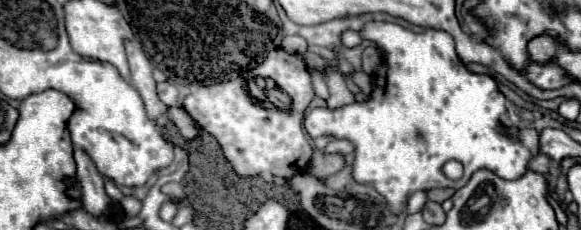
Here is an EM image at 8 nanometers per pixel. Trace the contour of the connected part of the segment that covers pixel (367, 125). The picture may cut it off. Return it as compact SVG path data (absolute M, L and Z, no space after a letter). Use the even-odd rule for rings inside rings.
M370 22L370 24L364 26L364 30L362 30L360 34L362 34L362 38L368 38L368 40L376 42L378 48L386 54L386 62L384 62L384 64L378 68L378 72L374 74L374 76L376 76L376 84L374 84L372 98L370 98L368 102L362 102L362 104L360 104L360 102L354 102L354 104L342 106L342 108L338 108L338 110L314 108L314 110L310 110L310 112L306 114L306 118L304 118L304 128L306 128L306 132L308 132L312 138L318 138L318 136L322 136L322 134L332 134L332 136L336 136L336 138L348 138L348 140L352 140L354 146L356 146L356 152L354 152L356 160L354 160L354 172L352 172L354 180L356 180L356 182L362 182L362 184L368 184L368 182L374 184L374 188L388 200L388 206L390 206L390 210L392 210L394 214L400 214L402 204L406 202L406 198L408 198L412 192L416 192L416 190L428 190L428 188L460 188L460 186L466 184L466 178L470 178L470 174L472 174L474 170L480 170L480 168L494 170L498 176L502 176L502 178L506 178L506 180L520 178L520 176L526 172L530 156L538 154L538 130L520 130L520 132L518 132L518 138L520 138L520 140L512 140L510 136L506 136L506 134L502 134L500 130L496 130L498 120L506 114L506 98L504 98L504 94L498 90L496 82L494 82L488 74L474 74L474 72L470 72L470 70L462 64L462 60L460 60L458 54L456 54L456 48L454 48L454 38L452 38L448 32L444 32L444 30L412 32L412 30L402 28L400 24ZM448 160L458 160L458 162L462 162L462 166L464 166L464 176L462 176L462 180L448 180L448 178L442 174L440 168L442 168L442 164L448 162Z

